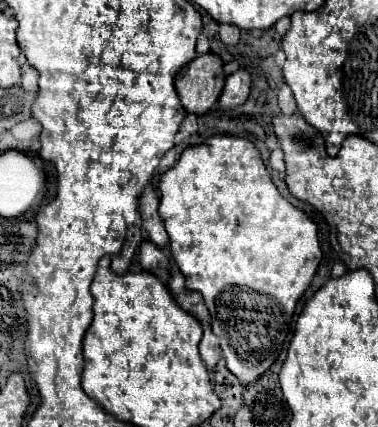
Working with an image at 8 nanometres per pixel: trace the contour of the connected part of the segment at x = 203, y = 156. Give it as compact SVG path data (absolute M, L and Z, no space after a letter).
M217 134L203 144L185 148L179 162L161 176L159 194L159 214L169 234L171 260L185 276L185 286L203 296L227 368L243 384L253 382L277 360L295 304L321 262L317 224L277 192L253 142L239 136Z

